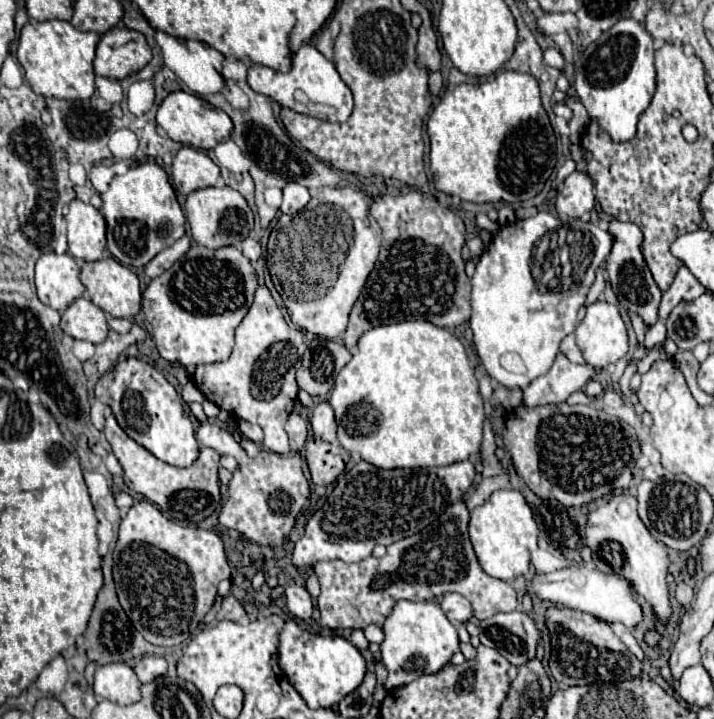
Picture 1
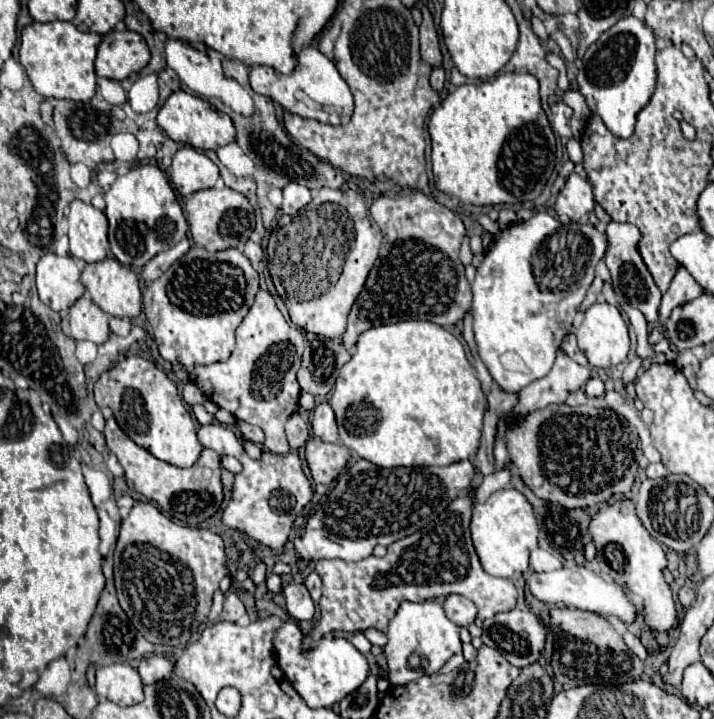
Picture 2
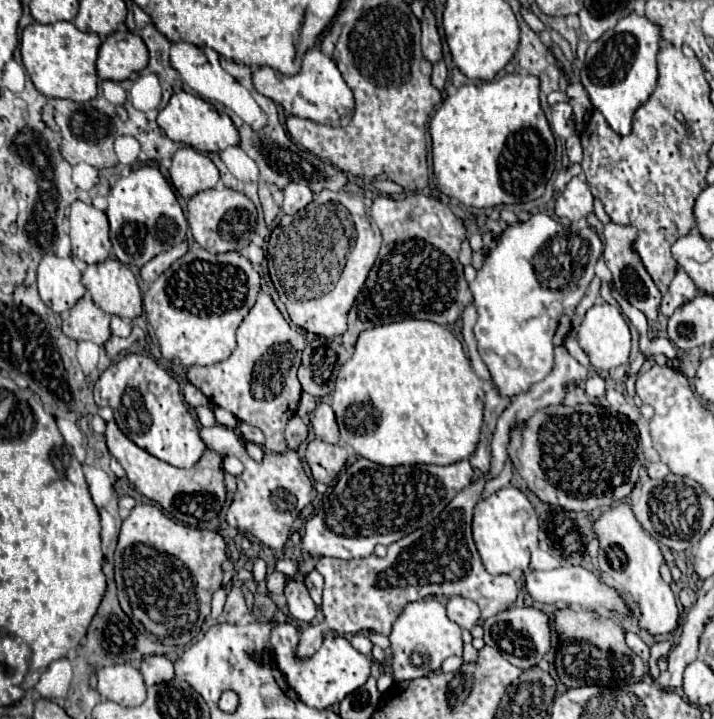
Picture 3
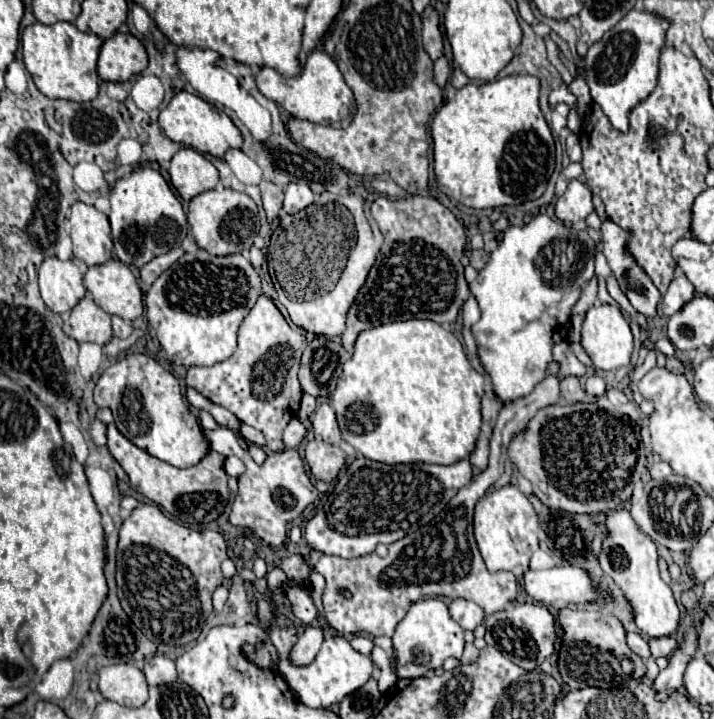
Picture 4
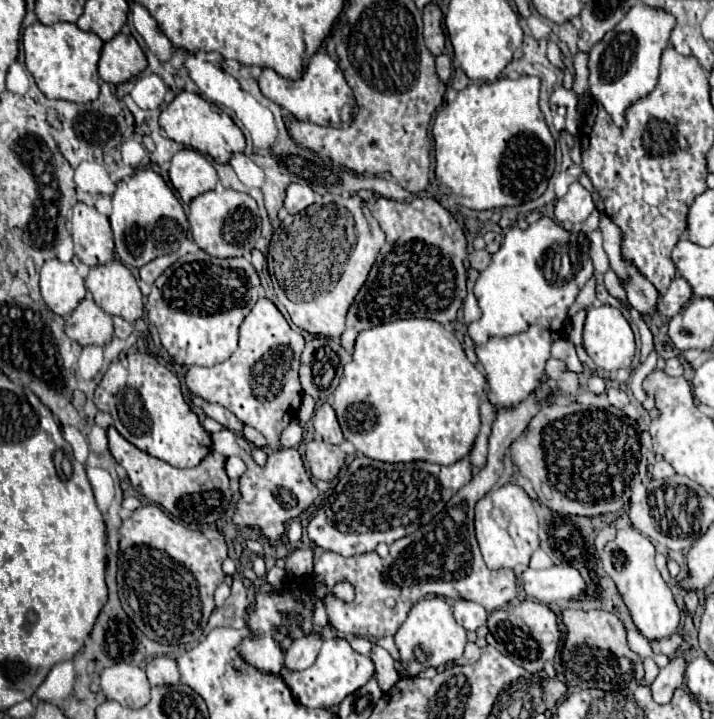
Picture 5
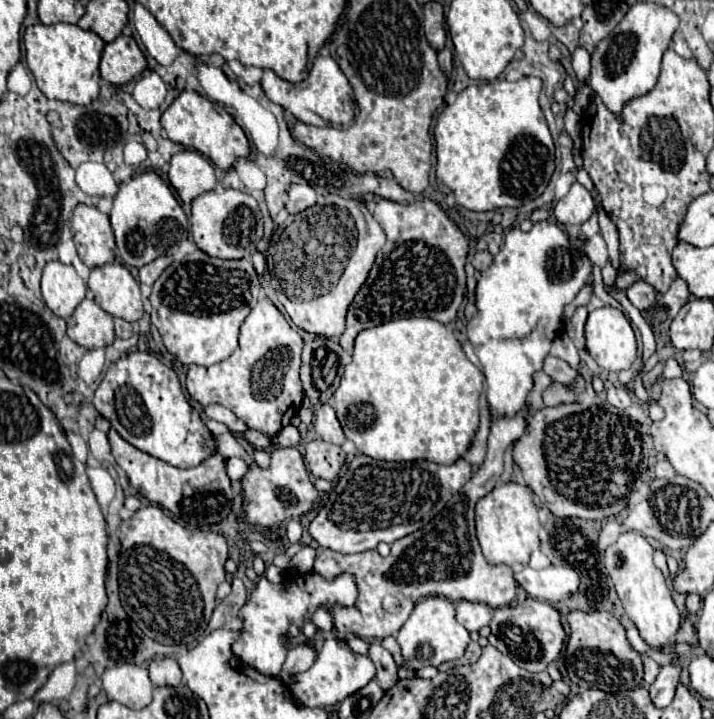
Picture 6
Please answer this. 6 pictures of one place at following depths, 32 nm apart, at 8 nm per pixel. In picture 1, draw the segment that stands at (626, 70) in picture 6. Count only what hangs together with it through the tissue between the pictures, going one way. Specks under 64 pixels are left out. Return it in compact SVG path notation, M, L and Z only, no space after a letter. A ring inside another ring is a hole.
M624 18L614 24L604 36L594 40L580 56L580 66L576 70L574 92L578 100L584 104L588 118L596 120L598 126L614 140L614 142L628 142L636 136L636 124L640 114L648 108L656 90L656 70L654 70L654 48L652 38L644 30L644 26L634 18Z

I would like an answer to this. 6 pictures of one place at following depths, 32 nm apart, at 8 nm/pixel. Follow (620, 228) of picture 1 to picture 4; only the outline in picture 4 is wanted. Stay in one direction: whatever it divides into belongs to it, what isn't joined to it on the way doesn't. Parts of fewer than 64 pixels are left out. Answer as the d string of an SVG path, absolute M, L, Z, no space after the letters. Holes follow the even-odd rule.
M606 220L602 224L602 252L608 260L608 266L612 270L612 274L616 276L622 292L628 296L630 304L642 312L644 316L648 318L654 318L656 316L656 310L658 310L658 302L660 302L660 292L658 288L654 286L654 282L650 280L650 276L638 266L638 262L634 260L634 256L628 252L628 240L630 240L630 232L620 228L618 224L614 224L612 220Z

